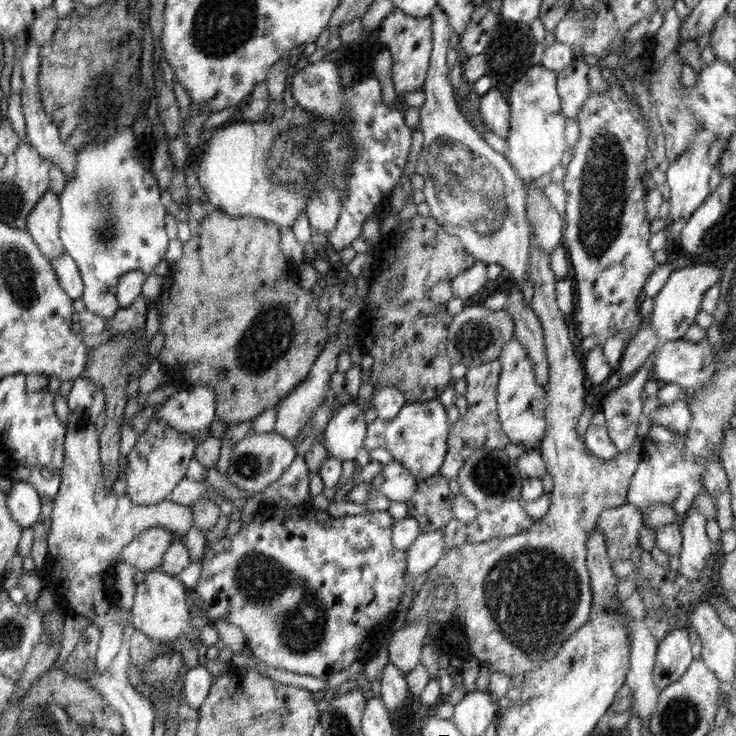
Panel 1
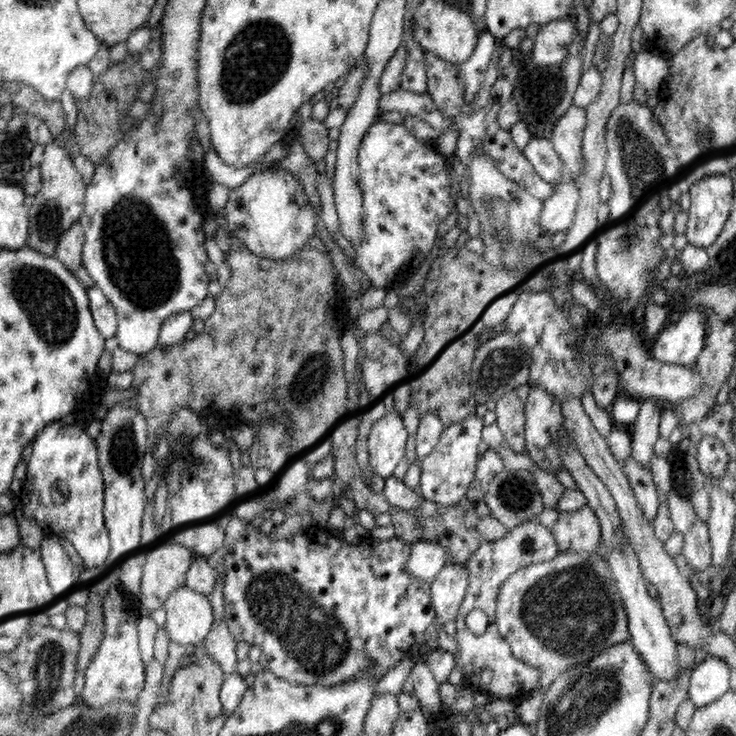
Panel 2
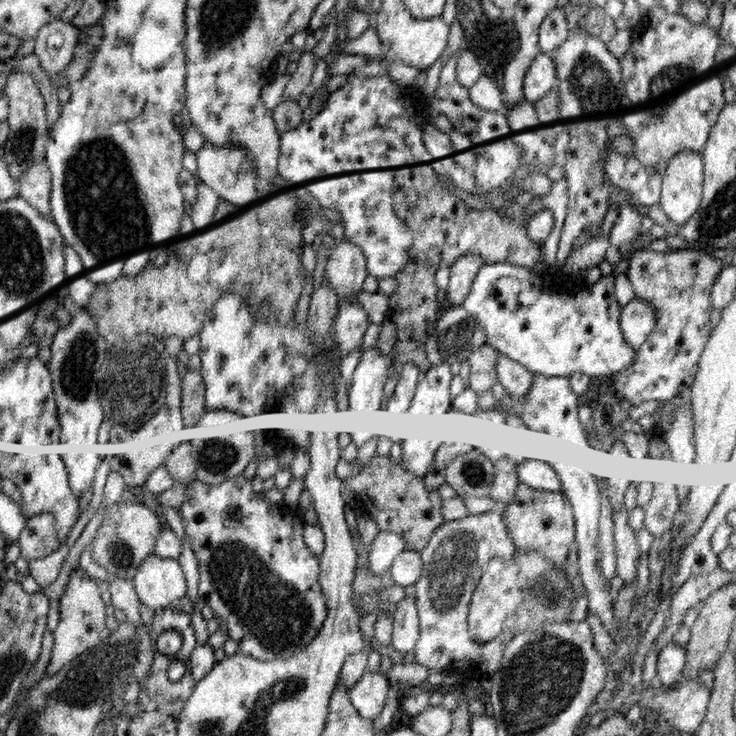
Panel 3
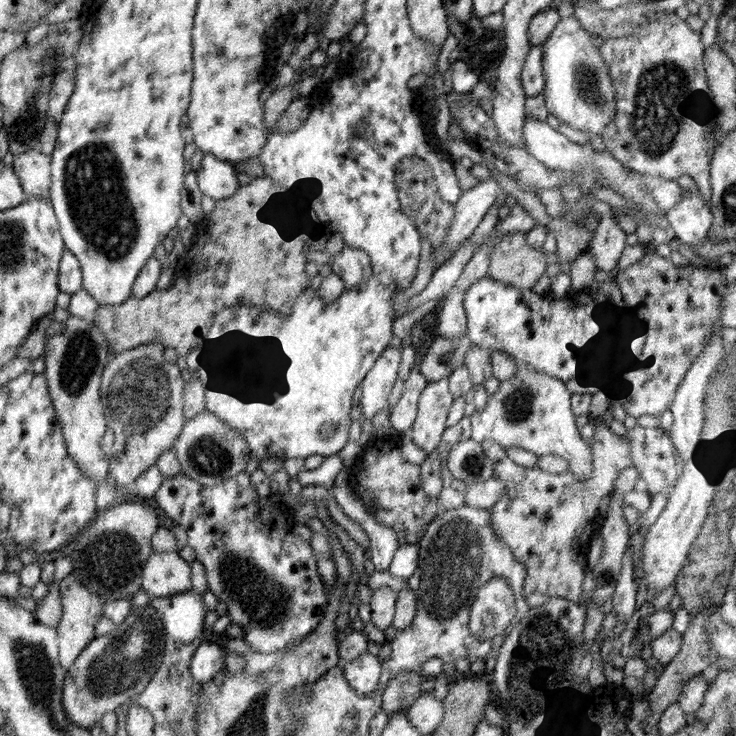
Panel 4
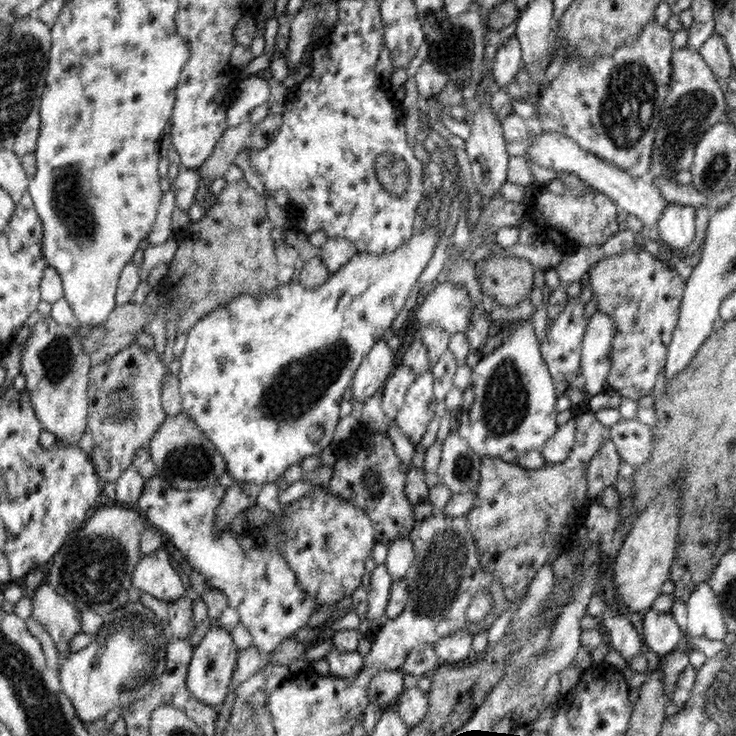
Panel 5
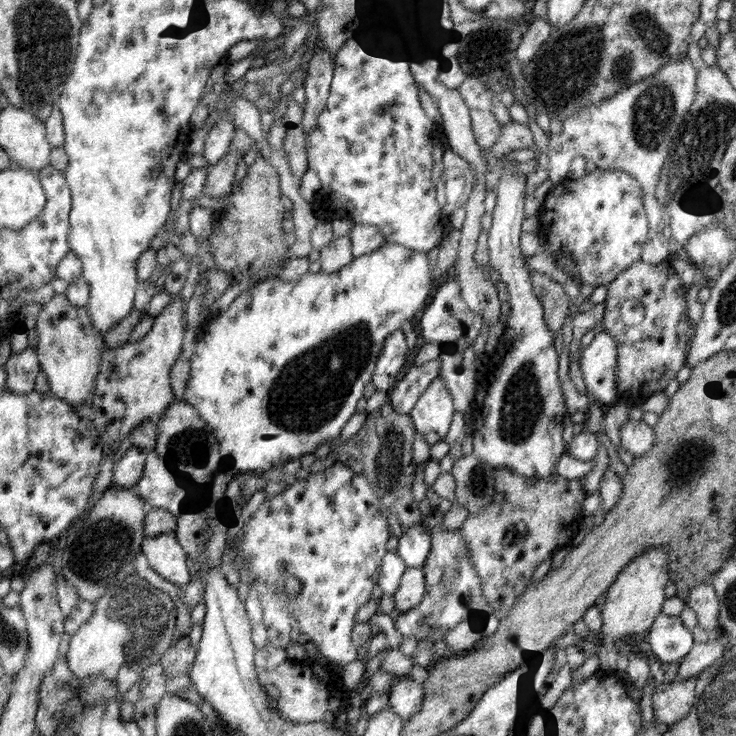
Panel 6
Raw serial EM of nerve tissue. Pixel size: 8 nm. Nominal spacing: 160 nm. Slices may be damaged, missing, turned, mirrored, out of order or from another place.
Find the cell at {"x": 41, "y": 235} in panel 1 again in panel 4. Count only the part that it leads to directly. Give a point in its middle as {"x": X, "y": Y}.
{"x": 34, "y": 167}

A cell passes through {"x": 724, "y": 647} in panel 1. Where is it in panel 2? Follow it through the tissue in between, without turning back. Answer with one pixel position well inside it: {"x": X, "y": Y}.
{"x": 728, "y": 620}

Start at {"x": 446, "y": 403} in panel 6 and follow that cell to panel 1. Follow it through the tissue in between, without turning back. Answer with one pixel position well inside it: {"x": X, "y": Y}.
{"x": 418, "y": 438}

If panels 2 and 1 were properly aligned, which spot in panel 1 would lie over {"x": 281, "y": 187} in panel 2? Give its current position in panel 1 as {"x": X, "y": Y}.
{"x": 246, "y": 143}

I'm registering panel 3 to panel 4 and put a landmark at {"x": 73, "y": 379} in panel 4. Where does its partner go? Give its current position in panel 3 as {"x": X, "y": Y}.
{"x": 70, "y": 363}

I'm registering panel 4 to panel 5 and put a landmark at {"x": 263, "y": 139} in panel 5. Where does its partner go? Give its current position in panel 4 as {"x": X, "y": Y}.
{"x": 288, "y": 133}

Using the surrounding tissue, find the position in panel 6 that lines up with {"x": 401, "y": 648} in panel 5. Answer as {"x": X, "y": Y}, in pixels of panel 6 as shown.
{"x": 407, "y": 647}

